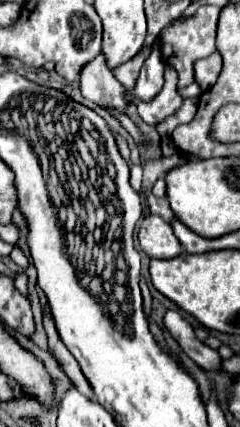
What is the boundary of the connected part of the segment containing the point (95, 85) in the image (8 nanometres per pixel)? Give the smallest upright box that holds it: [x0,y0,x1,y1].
[81,52,127,110]

